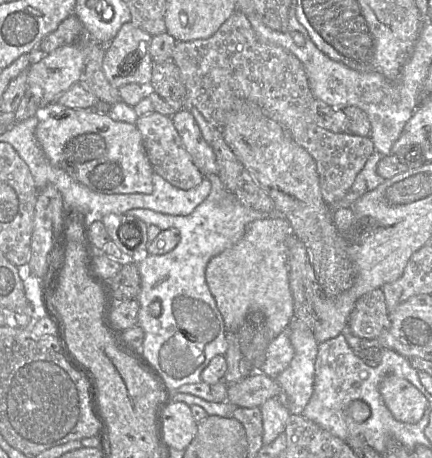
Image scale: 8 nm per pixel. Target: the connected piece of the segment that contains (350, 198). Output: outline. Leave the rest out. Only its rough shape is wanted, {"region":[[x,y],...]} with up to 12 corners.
{"region":[[373,153],[346,195],[329,205],[331,213],[351,207],[361,196],[384,182],[377,164],[384,156]]}

